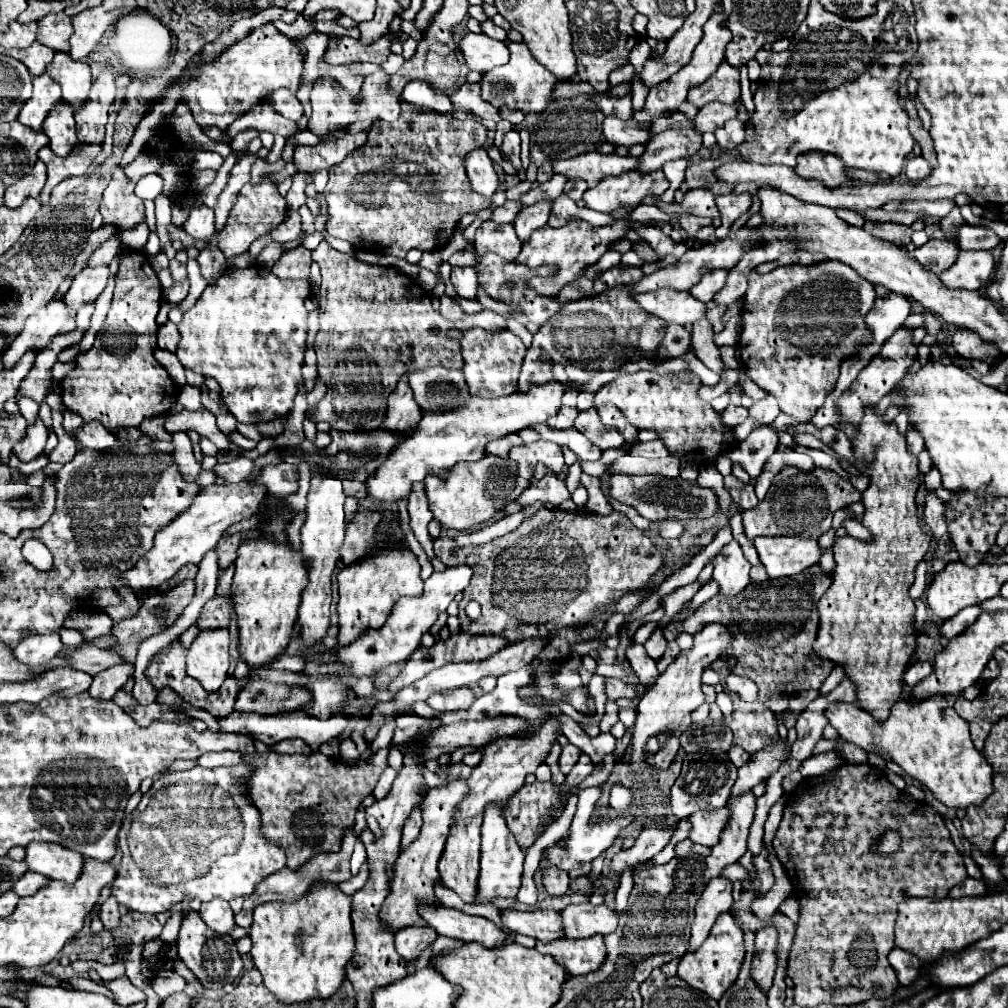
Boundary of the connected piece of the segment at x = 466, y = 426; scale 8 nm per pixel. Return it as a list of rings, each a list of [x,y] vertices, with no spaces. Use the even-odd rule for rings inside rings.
[[[550,380],[538,386],[532,386],[528,392],[518,392],[506,398],[470,398],[464,406],[458,406],[450,412],[432,412],[424,414],[420,420],[420,428],[410,432],[384,460],[384,464],[376,470],[376,476],[368,478],[366,488],[378,500],[398,502],[410,494],[414,482],[424,480],[428,474],[440,474],[456,466],[462,460],[480,460],[486,456],[486,444],[490,440],[518,434],[524,428],[532,428],[536,424],[546,422],[550,416],[560,412],[560,398],[566,388],[580,390],[574,380],[558,382]]]

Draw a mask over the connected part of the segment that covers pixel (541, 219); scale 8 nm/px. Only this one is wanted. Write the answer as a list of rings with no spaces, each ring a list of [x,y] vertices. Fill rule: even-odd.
[[[540,200],[534,206],[528,206],[520,212],[520,218],[516,218],[514,228],[516,228],[516,236],[520,238],[520,242],[528,242],[530,234],[534,230],[538,230],[540,226],[546,226],[548,218],[550,218],[550,208],[552,208],[552,200]]]

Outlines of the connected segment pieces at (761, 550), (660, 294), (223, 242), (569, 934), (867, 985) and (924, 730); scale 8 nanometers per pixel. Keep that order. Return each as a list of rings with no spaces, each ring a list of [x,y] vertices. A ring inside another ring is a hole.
[[[794,536],[754,538],[754,546],[770,578],[800,574],[818,564],[822,554],[816,540],[800,540]]]
[[[662,288],[656,292],[632,294],[632,298],[650,314],[672,324],[694,324],[706,316],[706,304],[692,298],[690,292]]]
[[[264,176],[260,184],[246,184],[240,190],[240,194],[238,194],[236,206],[230,210],[226,228],[218,234],[218,248],[222,250],[222,254],[226,258],[244,254],[254,240],[258,240],[260,236],[268,234],[278,224],[282,224],[284,218],[286,218],[286,214],[288,214],[286,200],[284,200],[284,196],[280,196],[278,188],[276,188],[276,184],[272,182],[270,176]]]
[[[590,902],[568,906],[562,910],[566,938],[590,938],[596,934],[610,934],[618,926],[618,914],[606,904],[594,906]]]
[[[842,764],[824,776],[806,778],[792,798],[772,846],[800,904],[800,918],[788,956],[788,976],[796,984],[794,1004],[818,1006],[820,1002],[836,1002],[848,1006],[868,998],[886,1000],[898,988],[896,972],[888,962],[888,954],[894,948],[898,904],[910,896],[948,898],[948,892],[968,878],[962,856],[952,844],[940,812],[934,806],[918,802],[918,814],[906,816],[906,808],[910,810],[912,802],[906,804],[902,792],[874,766]],[[890,830],[900,834],[900,848],[886,856],[872,850],[872,844]]]
[[[944,696],[928,698],[924,702],[898,700],[896,706],[892,706],[888,720],[882,724],[856,704],[844,702],[832,704],[826,710],[826,718],[844,742],[896,762],[906,776],[924,784],[934,798],[948,808],[966,810],[968,806],[980,806],[992,794],[992,766],[974,748],[968,722],[956,714]]]

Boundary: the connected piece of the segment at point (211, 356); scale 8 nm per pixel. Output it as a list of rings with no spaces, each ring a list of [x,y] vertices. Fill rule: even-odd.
[[[248,266],[242,270],[228,268],[216,282],[206,286],[194,308],[184,312],[184,318],[178,324],[180,342],[176,354],[184,368],[208,374],[220,384],[222,402],[238,422],[262,424],[284,418],[292,410],[294,396],[298,394],[298,386],[302,382],[300,368],[304,364],[308,318],[304,302],[308,296],[310,282],[280,280],[264,266]]]

